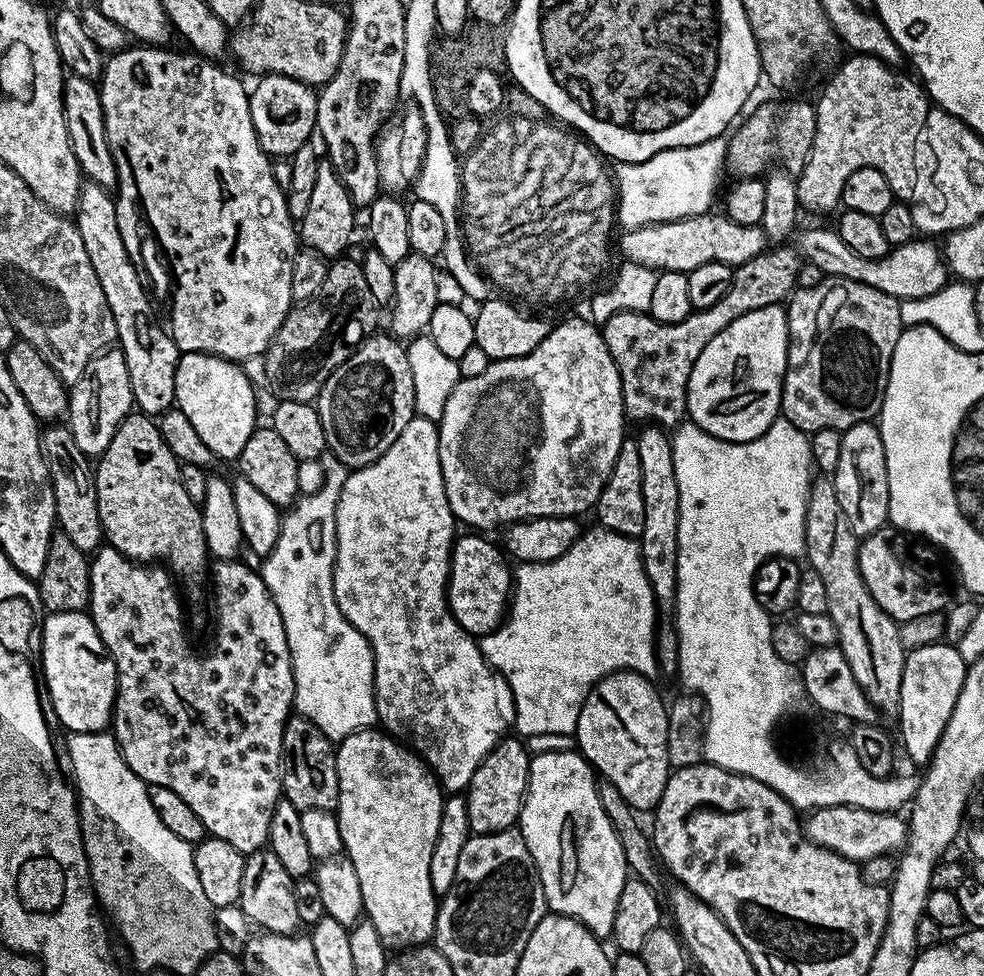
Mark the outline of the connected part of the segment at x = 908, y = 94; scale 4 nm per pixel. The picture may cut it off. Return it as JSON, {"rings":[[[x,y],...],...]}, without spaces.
{"rings":[[[849,55],[849,60],[833,74],[824,88],[816,105],[816,129],[814,144],[806,158],[806,166],[800,176],[795,177],[798,190],[797,205],[801,209],[809,208],[812,212],[828,212],[840,204],[842,186],[854,170],[873,168],[878,170],[890,182],[893,197],[900,202],[909,202],[914,196],[914,182],[917,171],[914,168],[915,143],[918,132],[926,121],[930,109],[930,97],[915,79],[903,76],[895,67],[883,64],[873,56]]]}

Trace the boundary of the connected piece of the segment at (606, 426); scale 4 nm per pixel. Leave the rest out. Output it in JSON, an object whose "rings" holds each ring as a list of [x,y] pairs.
{"rings":[[[584,318],[584,320],[564,320],[560,325],[553,327],[549,331],[546,339],[541,342],[537,348],[530,354],[526,354],[522,358],[510,358],[509,360],[493,360],[489,363],[486,370],[482,371],[482,374],[478,374],[477,377],[462,378],[454,386],[454,390],[450,394],[450,402],[446,402],[446,410],[442,414],[442,418],[438,422],[440,429],[440,441],[438,442],[438,454],[440,455],[440,465],[442,466],[442,478],[444,479],[444,485],[446,486],[446,498],[450,502],[450,510],[453,516],[461,525],[469,524],[469,529],[472,530],[484,530],[480,528],[497,528],[497,530],[503,529],[509,524],[517,524],[519,520],[533,520],[534,518],[542,518],[543,516],[576,516],[587,510],[595,509],[596,500],[602,494],[602,490],[606,486],[606,482],[610,478],[610,470],[614,466],[614,458],[618,458],[618,450],[622,446],[622,442],[626,438],[626,432],[624,432],[624,424],[626,425],[626,417],[624,415],[624,399],[622,398],[622,386],[620,385],[620,375],[618,374],[618,366],[614,366],[614,358],[610,358],[610,350],[606,346],[604,341],[603,331],[591,319]]]}

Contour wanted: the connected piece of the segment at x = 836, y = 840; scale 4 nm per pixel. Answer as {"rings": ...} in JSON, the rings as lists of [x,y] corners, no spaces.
{"rings":[[[830,804],[828,808],[815,809],[809,815],[812,817],[803,821],[802,827],[810,842],[847,860],[865,862],[879,856],[899,853],[907,841],[907,823],[888,812],[891,811],[873,810],[868,806]]]}

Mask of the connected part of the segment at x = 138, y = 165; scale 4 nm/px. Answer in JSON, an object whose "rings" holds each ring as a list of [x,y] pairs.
{"rings":[[[131,46],[109,55],[104,65],[104,75],[98,81],[102,98],[102,114],[106,122],[106,138],[110,154],[116,167],[118,191],[115,193],[118,230],[122,230],[122,242],[126,242],[126,254],[136,267],[147,269],[148,256],[144,253],[144,244],[156,244],[152,252],[158,259],[164,260],[168,267],[168,276],[172,279],[172,328],[170,335],[179,346],[181,353],[209,352],[211,356],[220,356],[224,360],[243,362],[252,356],[263,356],[270,342],[278,334],[282,322],[294,306],[290,294],[290,274],[294,258],[298,251],[298,232],[294,227],[291,214],[288,213],[286,194],[274,182],[273,161],[262,150],[256,137],[254,122],[250,122],[248,105],[249,89],[236,76],[223,72],[219,63],[213,62],[191,51],[167,52],[164,46]]]}

